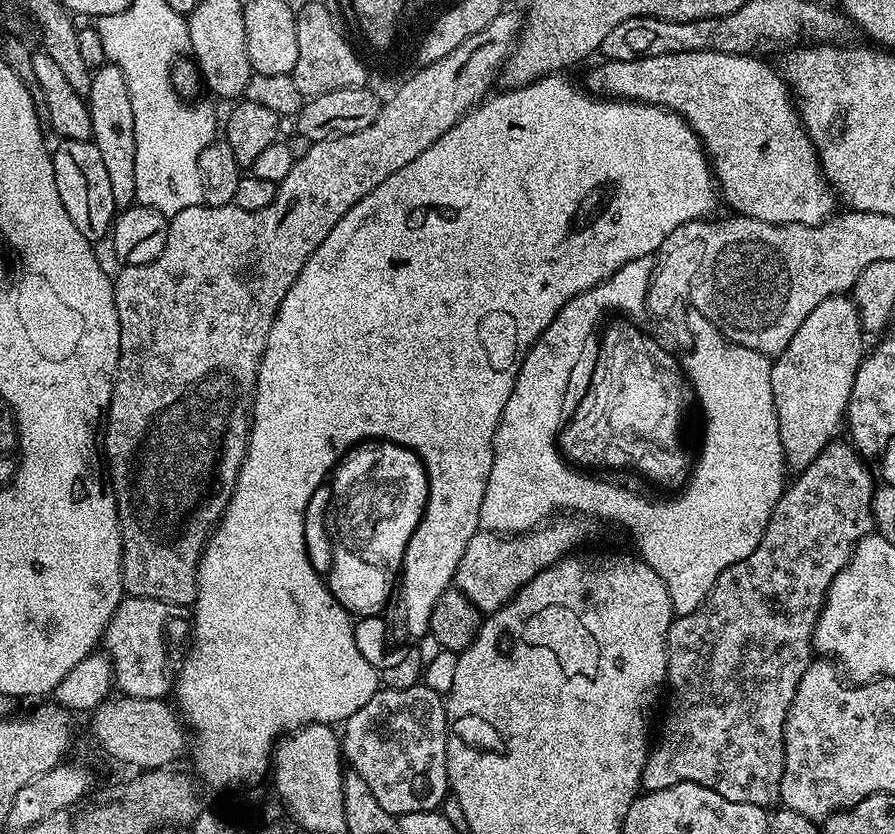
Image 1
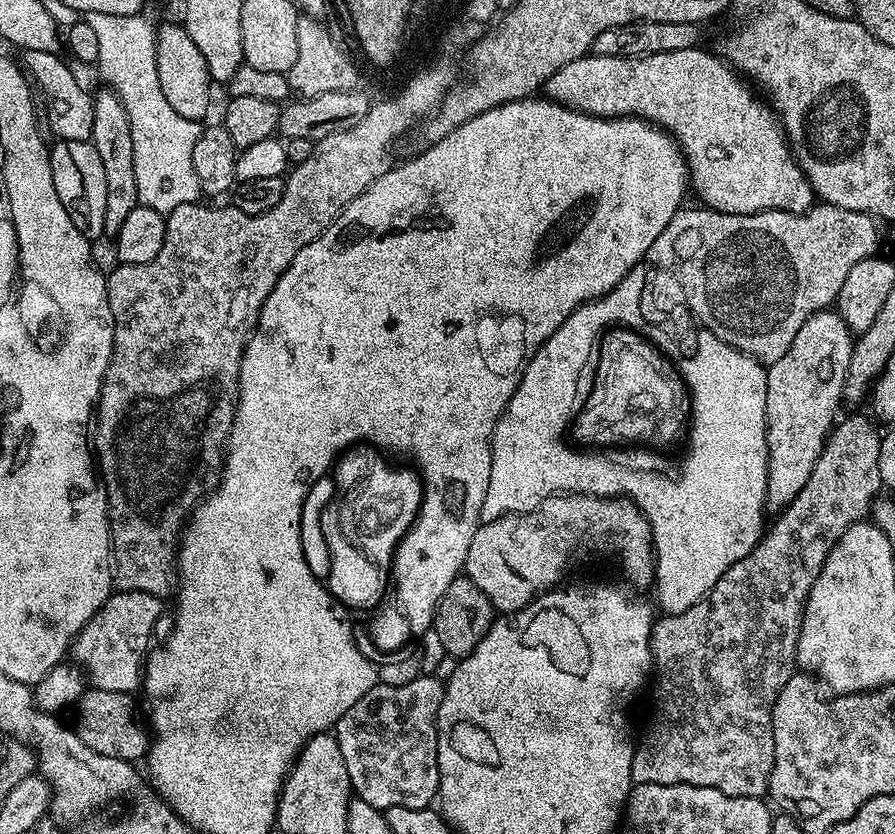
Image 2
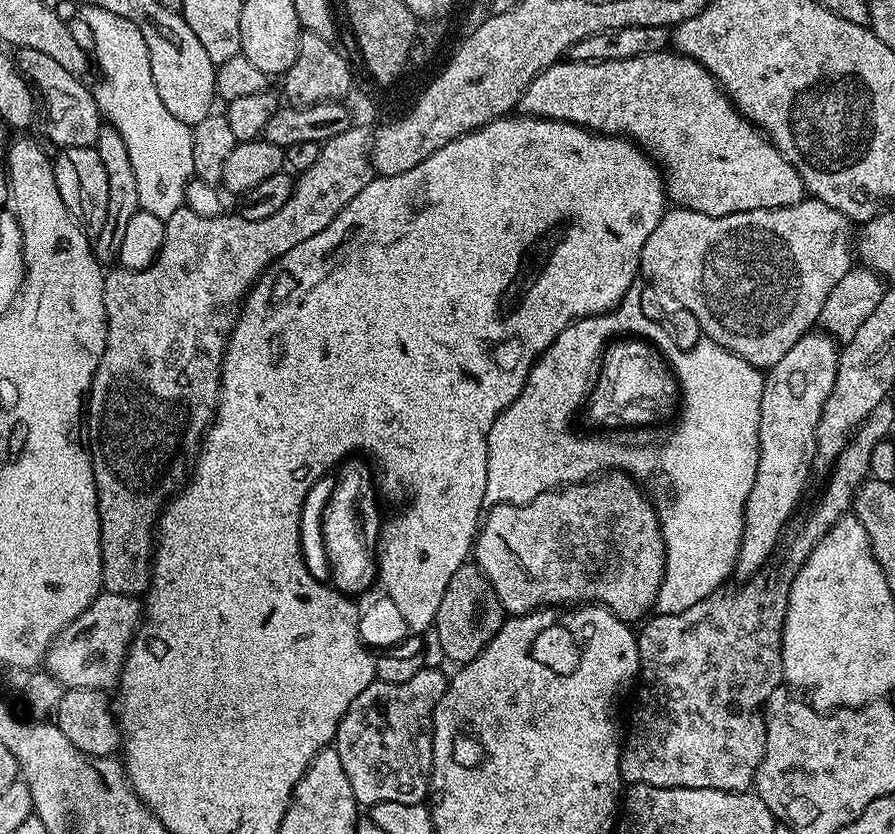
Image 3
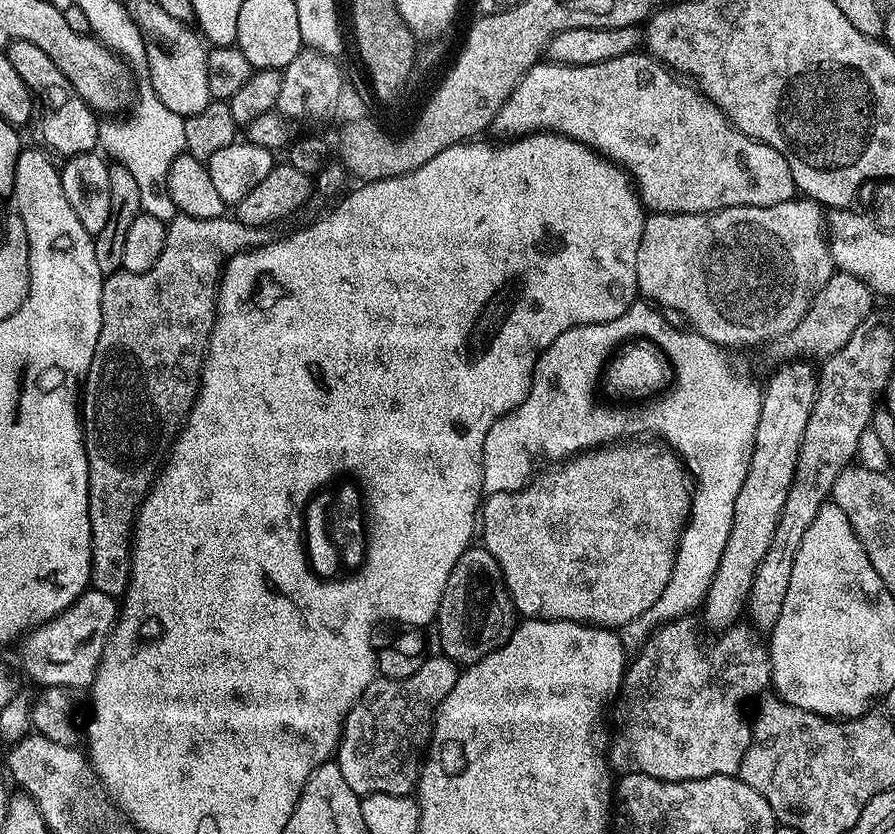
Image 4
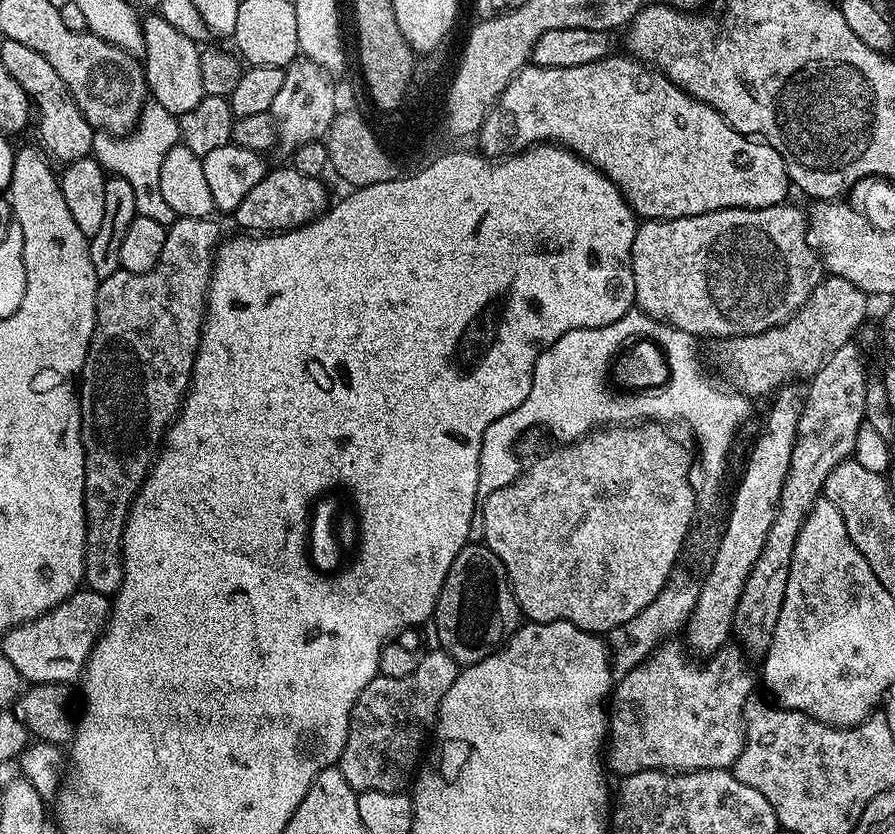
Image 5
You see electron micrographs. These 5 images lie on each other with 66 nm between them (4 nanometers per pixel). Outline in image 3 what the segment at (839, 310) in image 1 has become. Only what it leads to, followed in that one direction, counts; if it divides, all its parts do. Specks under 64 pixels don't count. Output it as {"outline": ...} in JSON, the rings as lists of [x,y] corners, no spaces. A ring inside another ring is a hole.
{"outline":[[[813,330],[798,338],[784,357],[767,369],[758,426],[758,474],[754,476],[754,490],[750,490],[750,498],[746,498],[742,542],[734,569],[737,577],[755,576],[765,567],[792,511],[804,496],[808,474],[814,470],[812,460],[816,456],[818,418],[822,418],[822,408],[834,388],[839,361],[837,341],[823,330]]]}

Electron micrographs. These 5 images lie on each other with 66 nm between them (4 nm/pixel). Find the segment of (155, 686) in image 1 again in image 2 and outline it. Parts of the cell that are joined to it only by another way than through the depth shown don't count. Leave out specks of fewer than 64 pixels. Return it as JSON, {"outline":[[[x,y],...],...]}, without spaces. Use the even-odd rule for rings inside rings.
{"outline":[[[113,591],[108,601],[86,622],[72,642],[70,656],[90,681],[91,687],[111,692],[135,693],[144,679],[144,662],[153,643],[152,631],[160,620],[161,597],[145,592]]]}

